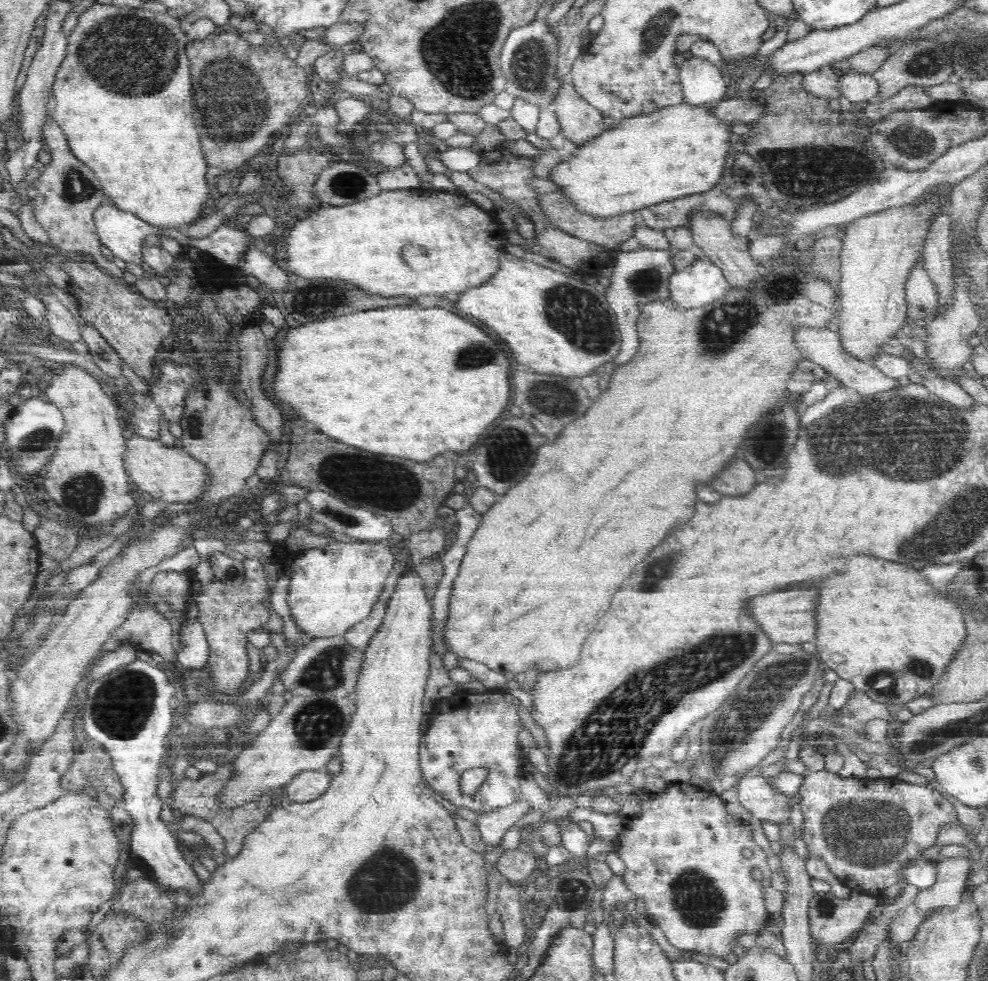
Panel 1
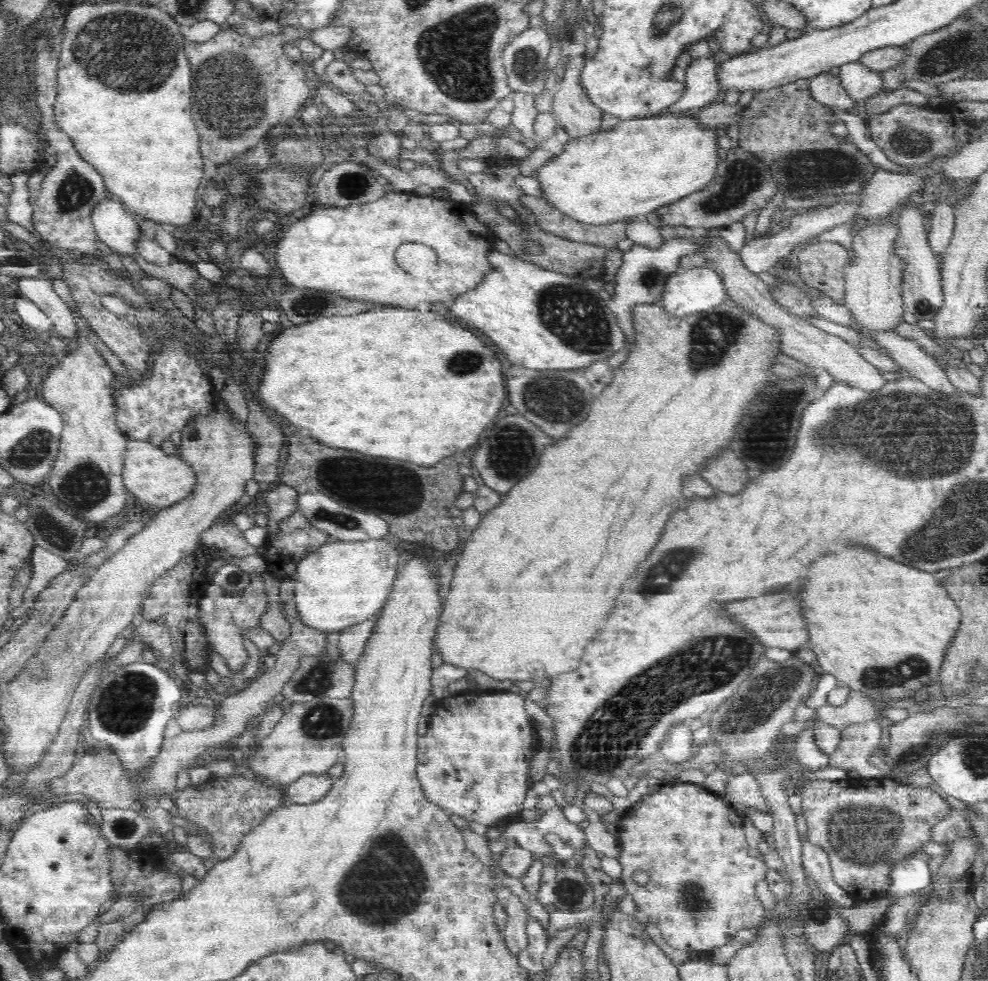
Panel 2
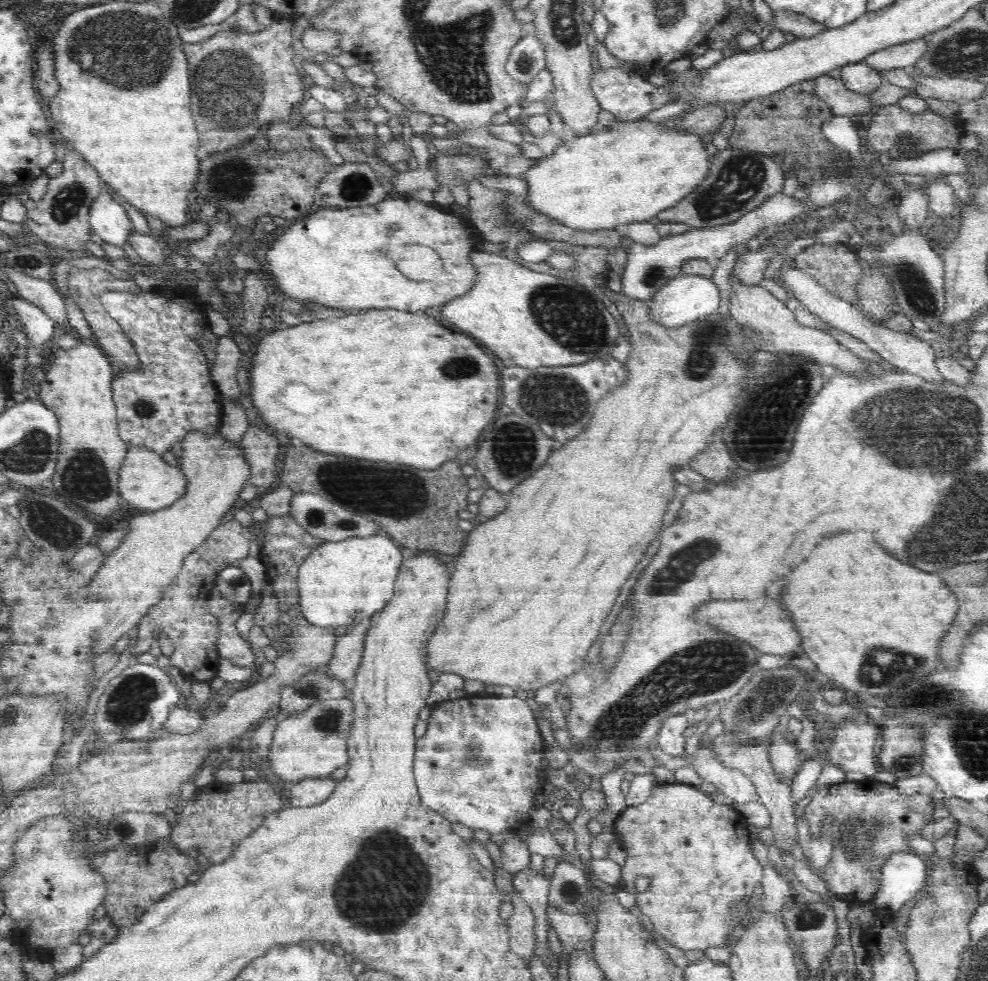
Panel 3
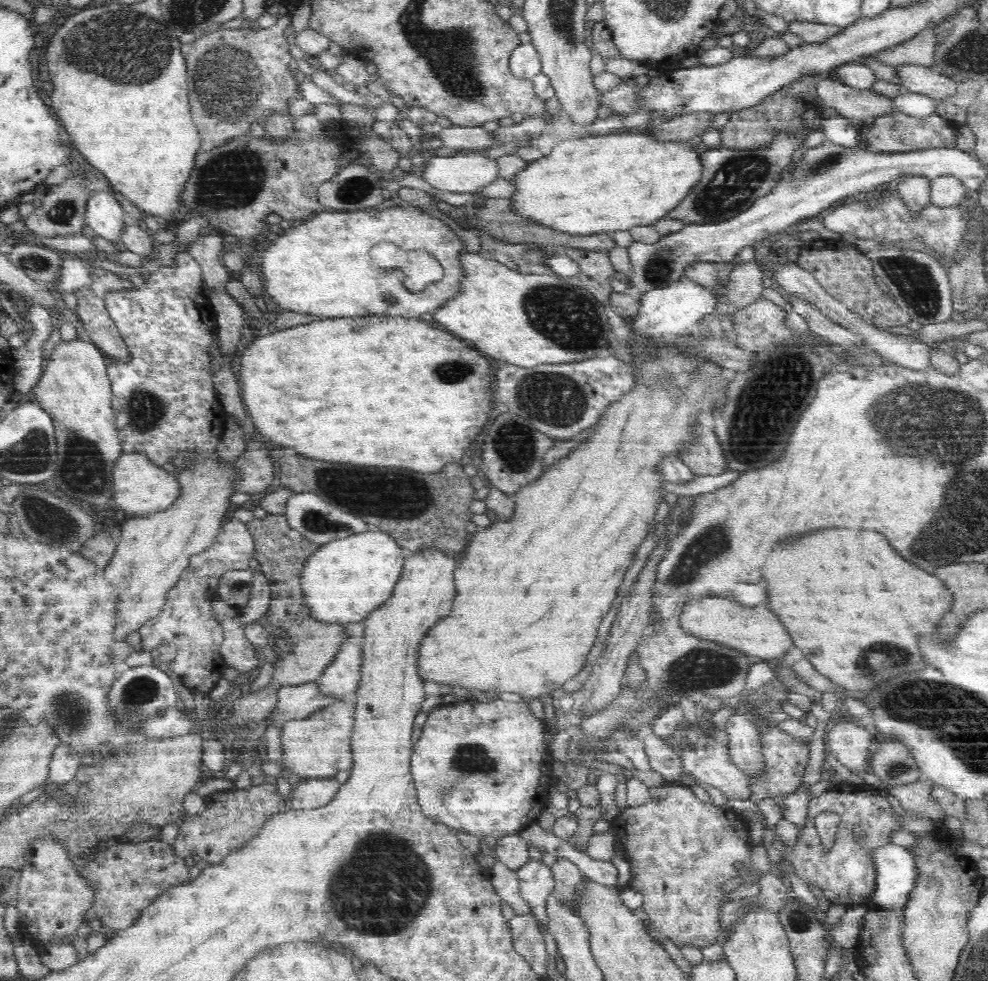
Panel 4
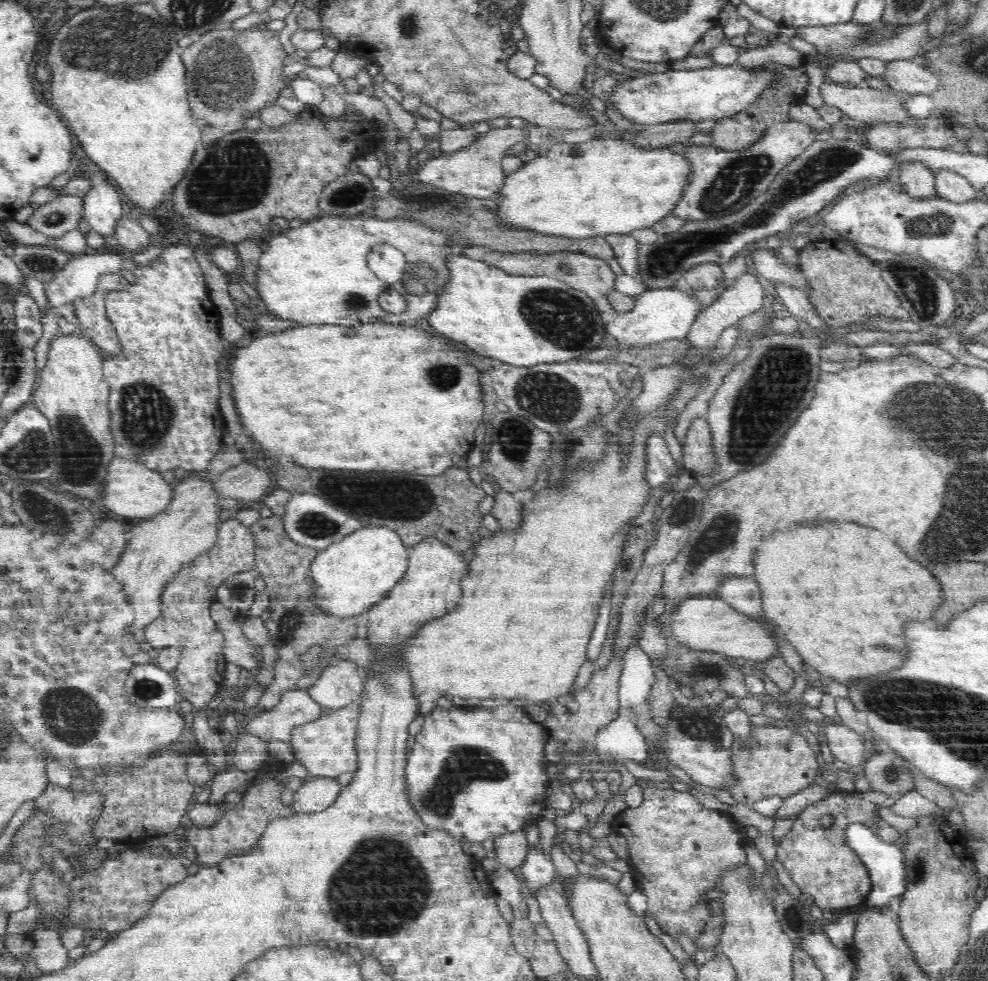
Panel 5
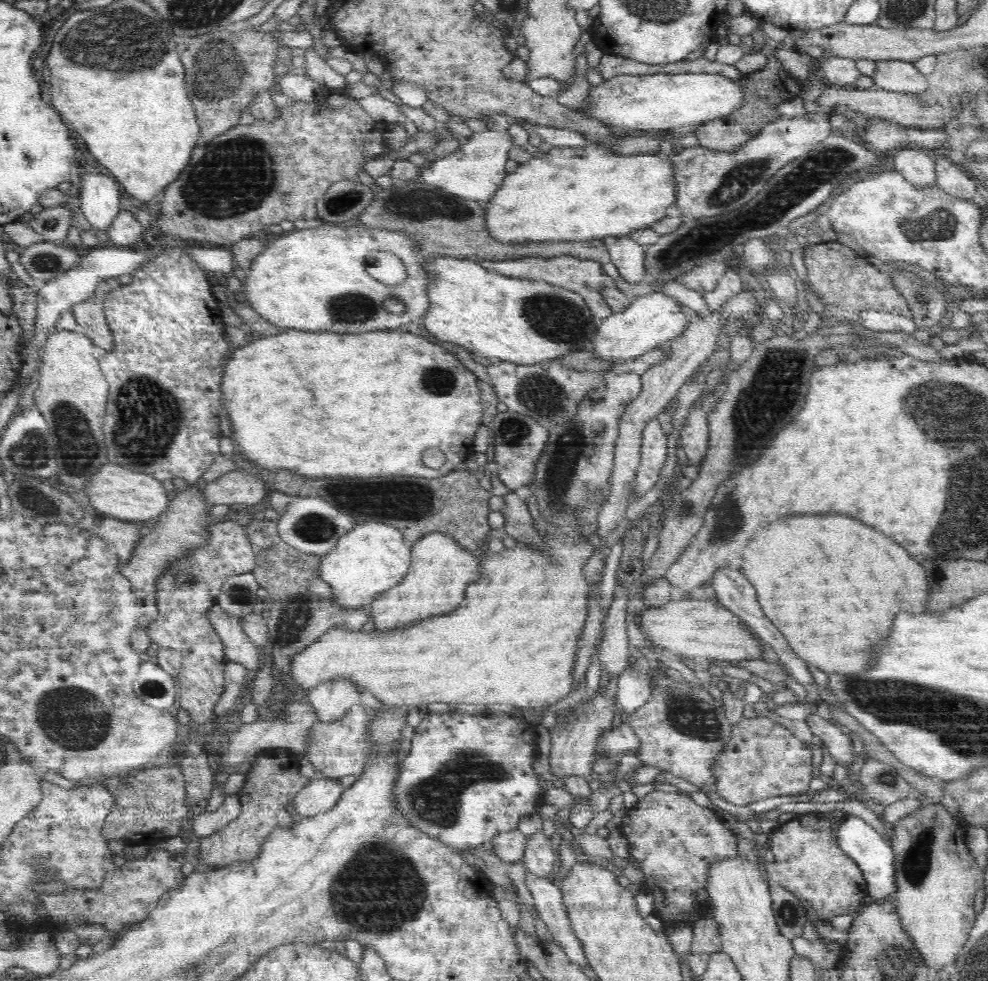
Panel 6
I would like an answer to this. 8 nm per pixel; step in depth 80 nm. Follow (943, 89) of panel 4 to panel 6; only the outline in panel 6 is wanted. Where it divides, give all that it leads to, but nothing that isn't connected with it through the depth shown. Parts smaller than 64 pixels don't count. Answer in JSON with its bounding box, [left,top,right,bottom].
[870,60,929,94]

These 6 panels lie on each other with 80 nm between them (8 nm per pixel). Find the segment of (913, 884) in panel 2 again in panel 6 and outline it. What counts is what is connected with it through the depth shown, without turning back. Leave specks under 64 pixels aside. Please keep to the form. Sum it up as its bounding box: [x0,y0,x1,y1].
[838,815,897,900]

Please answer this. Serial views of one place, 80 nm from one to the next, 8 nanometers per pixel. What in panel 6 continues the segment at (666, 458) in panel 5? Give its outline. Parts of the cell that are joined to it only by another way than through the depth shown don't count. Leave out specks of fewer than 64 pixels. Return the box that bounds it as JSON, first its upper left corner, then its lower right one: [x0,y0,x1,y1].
[633,418,668,500]

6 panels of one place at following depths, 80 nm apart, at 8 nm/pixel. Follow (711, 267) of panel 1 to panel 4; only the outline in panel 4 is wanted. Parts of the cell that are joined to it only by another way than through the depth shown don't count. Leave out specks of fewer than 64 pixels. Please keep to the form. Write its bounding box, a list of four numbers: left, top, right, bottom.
[627,277,718,338]

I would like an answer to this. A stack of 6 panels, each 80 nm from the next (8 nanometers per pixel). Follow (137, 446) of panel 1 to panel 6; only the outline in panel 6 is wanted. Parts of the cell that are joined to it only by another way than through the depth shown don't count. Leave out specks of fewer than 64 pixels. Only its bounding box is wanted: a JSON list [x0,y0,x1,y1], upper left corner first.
[84,464,170,522]

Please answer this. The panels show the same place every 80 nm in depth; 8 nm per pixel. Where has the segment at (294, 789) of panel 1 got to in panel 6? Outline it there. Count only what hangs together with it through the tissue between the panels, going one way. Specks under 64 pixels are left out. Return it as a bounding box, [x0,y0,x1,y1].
[293,778,345,816]

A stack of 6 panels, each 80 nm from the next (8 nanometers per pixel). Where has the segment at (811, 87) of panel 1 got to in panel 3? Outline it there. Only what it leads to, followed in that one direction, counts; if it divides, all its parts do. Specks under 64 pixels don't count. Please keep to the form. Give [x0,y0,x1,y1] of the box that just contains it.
[815,75,876,116]

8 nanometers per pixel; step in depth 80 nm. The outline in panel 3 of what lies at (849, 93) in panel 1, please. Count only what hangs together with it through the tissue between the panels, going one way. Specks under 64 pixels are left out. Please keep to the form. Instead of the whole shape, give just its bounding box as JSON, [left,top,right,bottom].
[841,61,884,95]

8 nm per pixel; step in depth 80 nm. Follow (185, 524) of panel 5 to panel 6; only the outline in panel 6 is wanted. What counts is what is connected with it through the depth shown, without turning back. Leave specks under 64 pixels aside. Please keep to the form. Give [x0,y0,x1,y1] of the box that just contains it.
[119,484,211,626]

